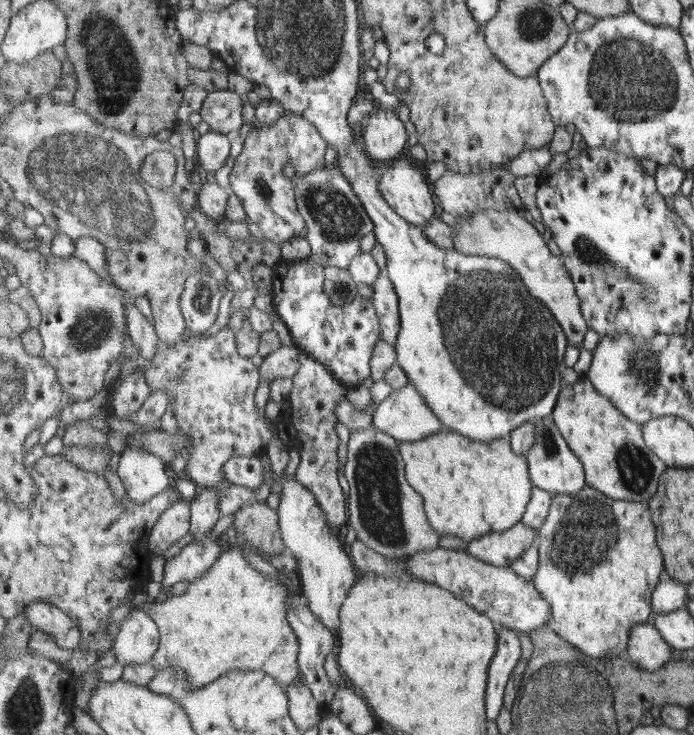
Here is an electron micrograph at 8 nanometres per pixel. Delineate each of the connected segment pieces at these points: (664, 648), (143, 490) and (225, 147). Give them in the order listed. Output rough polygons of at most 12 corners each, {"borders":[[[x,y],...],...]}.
{"borders":[[[651,621],[632,628],[625,655],[656,671],[672,646]],[[125,449],[117,473],[128,495],[149,502],[171,484],[165,461]],[[232,135],[198,137],[200,172],[219,170],[231,156]]]}

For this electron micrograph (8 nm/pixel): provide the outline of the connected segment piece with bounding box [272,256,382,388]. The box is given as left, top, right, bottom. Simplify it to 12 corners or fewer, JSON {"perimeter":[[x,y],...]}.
{"perimeter":[[313,256],[274,267],[298,348],[348,387],[372,376],[374,299],[333,304]]}

